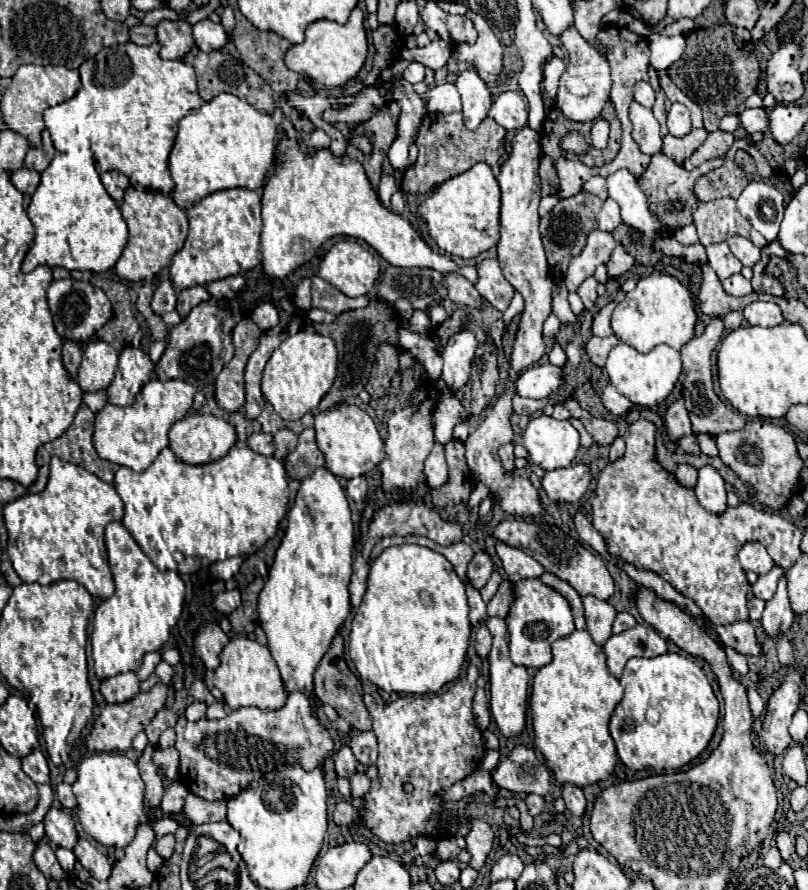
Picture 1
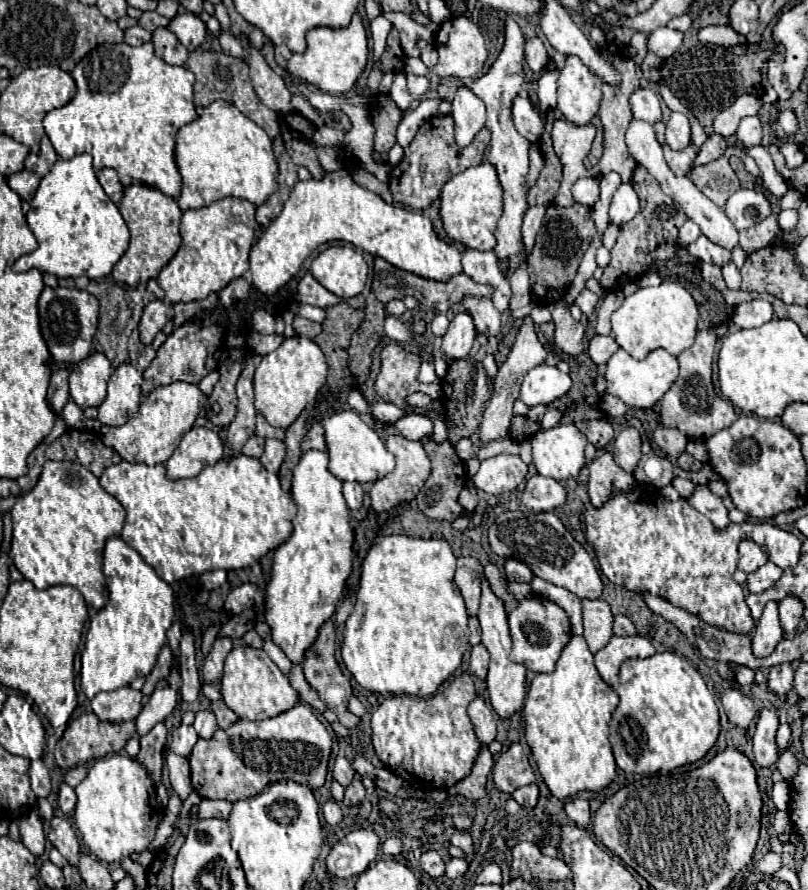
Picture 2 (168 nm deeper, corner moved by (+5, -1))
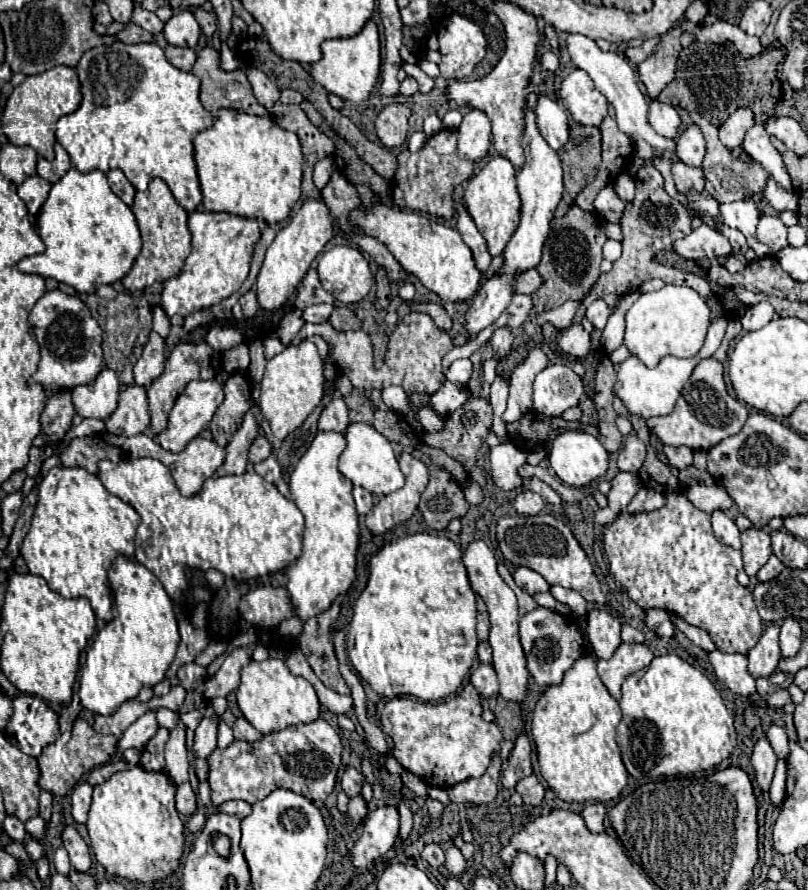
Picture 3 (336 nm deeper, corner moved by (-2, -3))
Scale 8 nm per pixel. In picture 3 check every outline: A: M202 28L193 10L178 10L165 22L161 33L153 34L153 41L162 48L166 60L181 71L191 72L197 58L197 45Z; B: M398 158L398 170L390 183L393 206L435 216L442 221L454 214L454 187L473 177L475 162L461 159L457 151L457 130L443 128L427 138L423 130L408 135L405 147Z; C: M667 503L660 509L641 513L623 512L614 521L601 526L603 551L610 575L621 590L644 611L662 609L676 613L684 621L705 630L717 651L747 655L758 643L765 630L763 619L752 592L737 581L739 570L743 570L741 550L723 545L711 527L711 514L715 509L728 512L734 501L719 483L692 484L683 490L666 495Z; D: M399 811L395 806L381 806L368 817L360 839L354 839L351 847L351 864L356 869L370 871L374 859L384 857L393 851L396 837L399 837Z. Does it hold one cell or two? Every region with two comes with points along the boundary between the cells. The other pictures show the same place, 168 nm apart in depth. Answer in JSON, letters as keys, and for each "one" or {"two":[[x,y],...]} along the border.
{"A":{"two":[[163,32],[163,36],[171,44],[189,46],[195,49]]},"B":{"two":[[427,138],[417,150],[410,151],[405,147]]},"C":{"two":[[683,490],[684,495],[695,506],[710,514]]},"D":"one"}

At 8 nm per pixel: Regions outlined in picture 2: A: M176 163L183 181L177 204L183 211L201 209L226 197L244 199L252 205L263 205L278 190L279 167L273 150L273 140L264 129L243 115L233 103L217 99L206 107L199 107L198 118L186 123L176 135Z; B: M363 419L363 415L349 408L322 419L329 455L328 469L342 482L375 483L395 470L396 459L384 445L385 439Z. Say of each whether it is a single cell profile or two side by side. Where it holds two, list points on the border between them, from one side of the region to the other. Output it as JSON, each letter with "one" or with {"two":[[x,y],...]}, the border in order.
{"A":"one","B":"one"}

